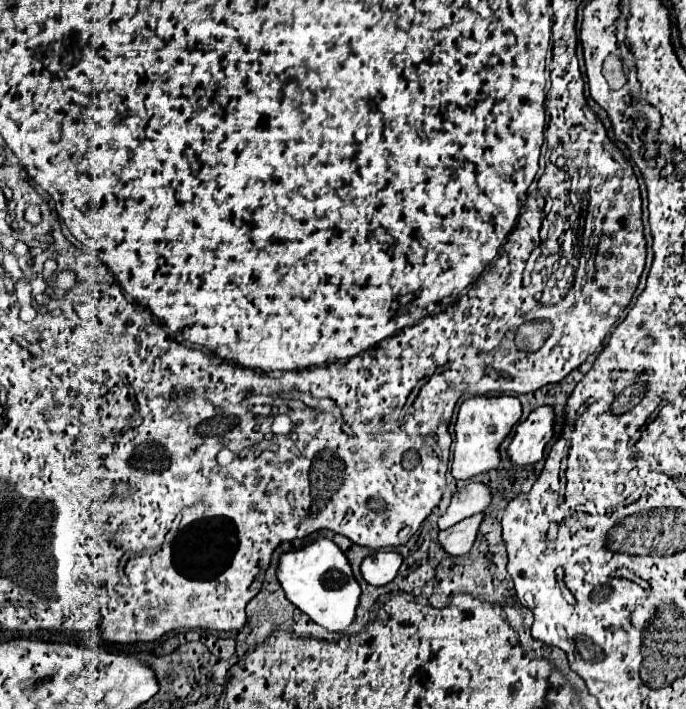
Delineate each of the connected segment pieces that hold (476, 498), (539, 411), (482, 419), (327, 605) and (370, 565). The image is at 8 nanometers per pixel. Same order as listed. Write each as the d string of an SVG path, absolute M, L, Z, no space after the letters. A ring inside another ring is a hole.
M468 482L452 496L452 502L450 502L446 514L438 520L438 526L440 526L440 530L446 530L464 518L470 518L478 512L488 510L490 504L492 504L490 486L482 484L482 482Z
M540 406L516 428L512 444L508 446L514 464L534 464L544 456L546 446L554 438L554 418L552 406Z
M474 396L464 400L456 420L456 444L452 476L456 480L470 480L476 474L496 470L500 464L500 444L510 434L512 426L520 420L522 406L516 396Z
M320 538L300 550L284 554L280 558L278 578L286 598L326 630L342 632L354 622L362 588L354 578L348 556L332 540Z
M380 550L362 562L362 576L372 586L384 586L392 582L402 566L402 556L396 550Z

